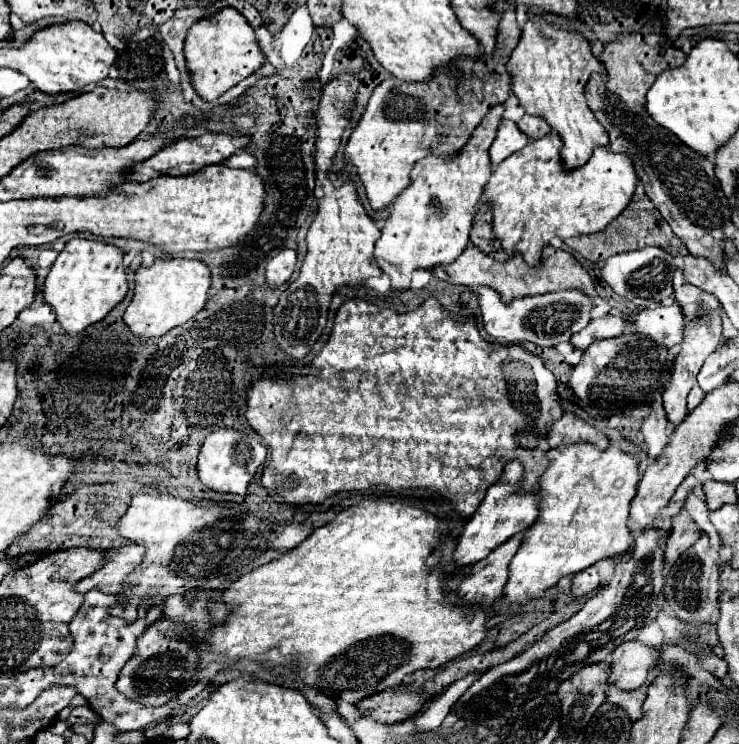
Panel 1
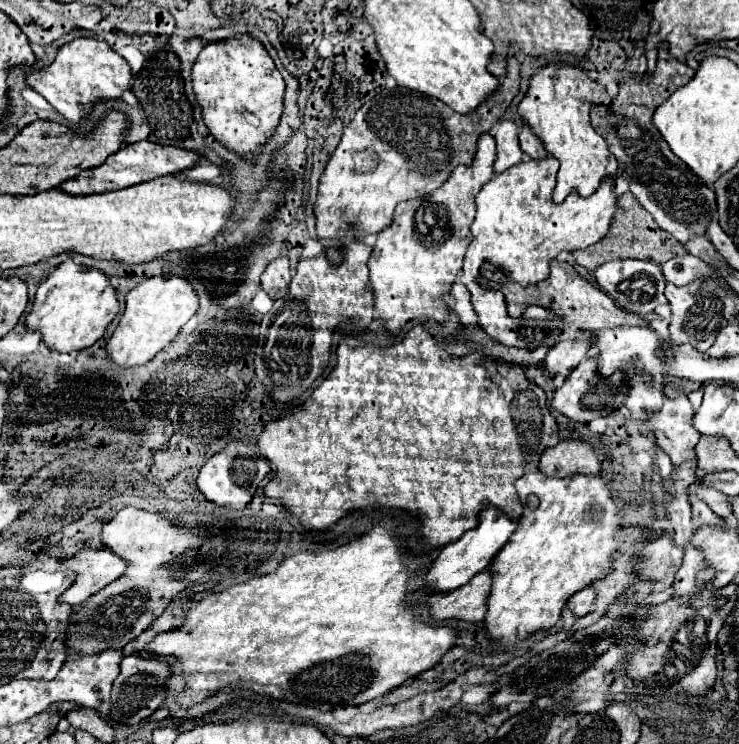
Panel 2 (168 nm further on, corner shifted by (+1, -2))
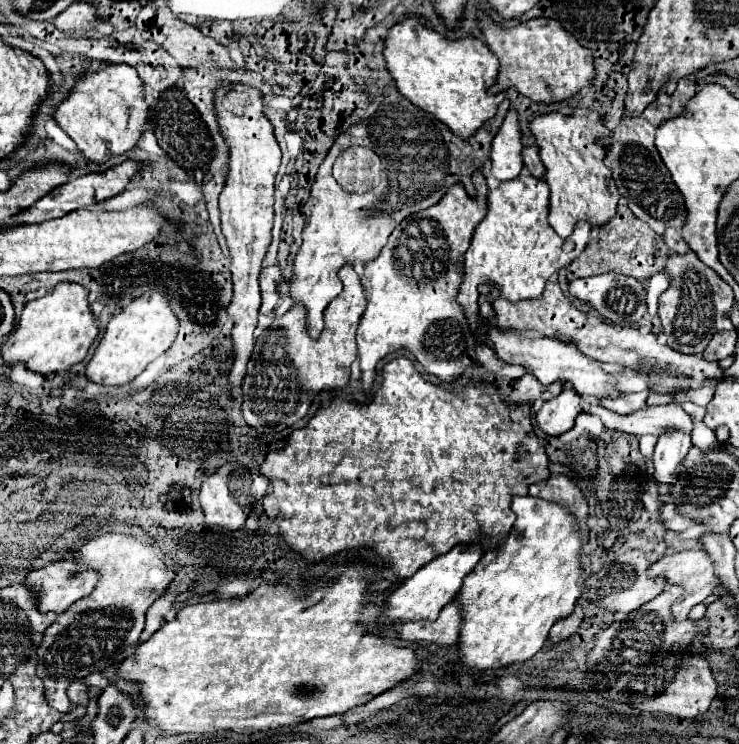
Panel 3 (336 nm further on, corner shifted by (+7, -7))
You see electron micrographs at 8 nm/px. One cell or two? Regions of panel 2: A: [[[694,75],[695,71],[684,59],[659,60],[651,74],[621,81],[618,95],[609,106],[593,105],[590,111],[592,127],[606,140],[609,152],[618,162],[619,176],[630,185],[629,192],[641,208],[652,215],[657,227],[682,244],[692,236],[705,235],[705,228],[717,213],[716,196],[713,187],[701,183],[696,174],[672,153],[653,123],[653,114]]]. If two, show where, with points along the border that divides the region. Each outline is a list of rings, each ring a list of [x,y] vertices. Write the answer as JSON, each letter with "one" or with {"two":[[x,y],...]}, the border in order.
{"A":"one"}

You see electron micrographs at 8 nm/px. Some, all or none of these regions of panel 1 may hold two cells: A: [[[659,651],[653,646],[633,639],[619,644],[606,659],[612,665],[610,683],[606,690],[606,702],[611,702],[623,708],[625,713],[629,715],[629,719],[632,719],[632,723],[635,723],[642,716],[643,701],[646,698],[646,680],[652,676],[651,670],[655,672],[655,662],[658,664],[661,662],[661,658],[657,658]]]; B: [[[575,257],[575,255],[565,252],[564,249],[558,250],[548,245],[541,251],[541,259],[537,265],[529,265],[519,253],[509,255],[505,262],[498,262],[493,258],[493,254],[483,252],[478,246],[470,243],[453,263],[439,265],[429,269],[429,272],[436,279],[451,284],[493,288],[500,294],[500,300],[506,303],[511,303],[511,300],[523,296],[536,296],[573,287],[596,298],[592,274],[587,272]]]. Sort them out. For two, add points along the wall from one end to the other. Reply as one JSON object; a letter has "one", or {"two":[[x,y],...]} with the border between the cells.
{"A":{"two":[[609,683],[615,683],[622,689],[644,687]]},"B":"one"}

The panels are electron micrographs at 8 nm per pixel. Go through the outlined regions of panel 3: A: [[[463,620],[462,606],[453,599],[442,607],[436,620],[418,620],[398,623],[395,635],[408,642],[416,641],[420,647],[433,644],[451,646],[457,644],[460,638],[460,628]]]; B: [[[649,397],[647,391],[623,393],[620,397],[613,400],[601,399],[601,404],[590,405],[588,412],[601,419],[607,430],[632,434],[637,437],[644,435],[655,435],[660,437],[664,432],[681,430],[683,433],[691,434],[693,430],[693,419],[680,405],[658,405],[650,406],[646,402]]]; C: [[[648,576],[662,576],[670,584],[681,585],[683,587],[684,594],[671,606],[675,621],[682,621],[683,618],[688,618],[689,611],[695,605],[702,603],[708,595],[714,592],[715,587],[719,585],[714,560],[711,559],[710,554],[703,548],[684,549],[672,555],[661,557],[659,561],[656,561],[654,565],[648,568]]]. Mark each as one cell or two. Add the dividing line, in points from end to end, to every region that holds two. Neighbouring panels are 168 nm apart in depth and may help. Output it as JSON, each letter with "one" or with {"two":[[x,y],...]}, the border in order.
{"A":"one","B":{"two":[[600,405],[618,414],[635,412],[647,407]]},"C":"one"}

